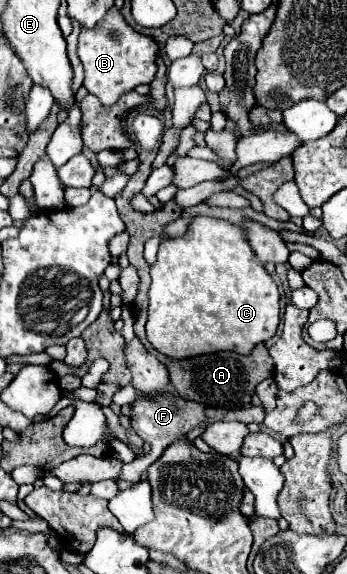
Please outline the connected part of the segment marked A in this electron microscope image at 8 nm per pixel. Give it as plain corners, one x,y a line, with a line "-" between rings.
264,343
256,345
256,349
250,355
214,353
184,361
172,361
172,359
160,359
160,361
168,367
170,383
180,397
198,401
206,407
220,407
220,409
238,409
250,405
256,385
272,377
272,369
274,369
274,361

